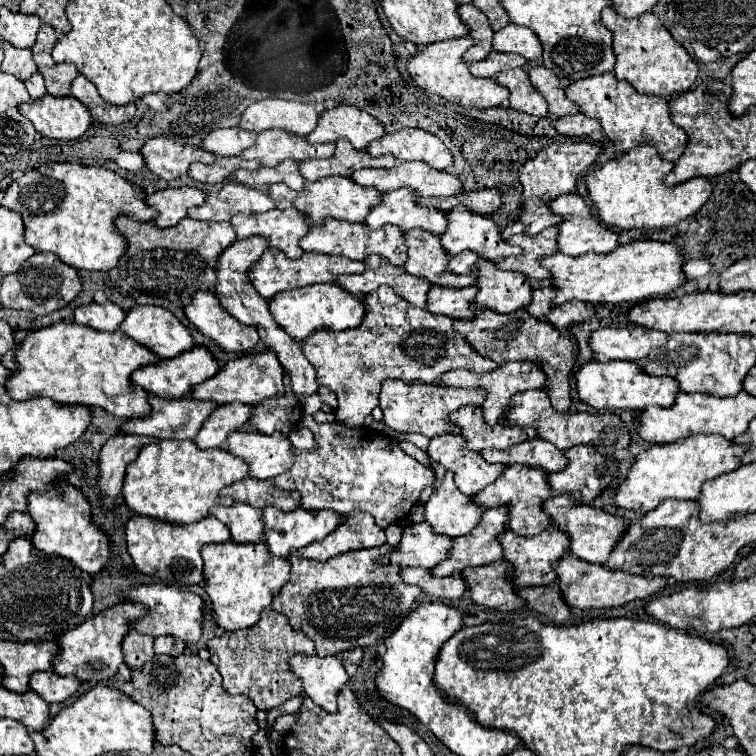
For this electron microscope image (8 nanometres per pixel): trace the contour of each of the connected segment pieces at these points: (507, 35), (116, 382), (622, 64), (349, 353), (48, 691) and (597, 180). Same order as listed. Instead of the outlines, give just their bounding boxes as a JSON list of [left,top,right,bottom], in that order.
[[493,24,541,60],[3,322,157,418],[601,6,697,98],[303,286,497,428],[29,672,81,704],[583,144,713,228]]

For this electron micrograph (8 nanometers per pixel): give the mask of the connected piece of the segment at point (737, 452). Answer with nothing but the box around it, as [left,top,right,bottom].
[613,436,745,512]

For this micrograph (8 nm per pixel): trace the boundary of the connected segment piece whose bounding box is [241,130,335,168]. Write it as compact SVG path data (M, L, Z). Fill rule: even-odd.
M265 130L257 134L251 148L241 152L243 160L259 160L263 166L277 166L279 162L291 158L295 162L307 158L327 158L335 152L333 144L309 144L303 136L287 134L283 130Z

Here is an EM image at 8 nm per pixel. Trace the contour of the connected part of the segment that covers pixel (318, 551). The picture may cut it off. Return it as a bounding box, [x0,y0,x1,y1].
[299,512,385,560]

